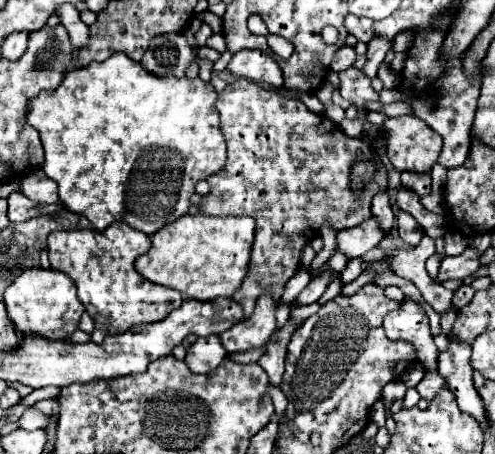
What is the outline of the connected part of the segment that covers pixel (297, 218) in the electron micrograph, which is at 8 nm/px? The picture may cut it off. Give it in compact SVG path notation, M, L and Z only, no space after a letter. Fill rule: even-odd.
M236 79L218 95L214 107L220 115L222 133L228 141L228 159L226 165L208 179L210 193L202 197L198 207L204 215L250 215L256 219L256 237L252 245L248 275L242 281L242 287L234 293L234 299L244 307L244 315L248 319L262 291L270 291L276 303L280 301L284 285L302 267L302 247L306 247L318 235L322 223L328 221L334 231L342 231L356 227L372 217L372 197L378 191L388 191L388 175L380 155L370 155L368 143L362 143L362 139L346 137L334 121L312 113L296 97L284 97L280 93L266 91L248 79ZM354 159L374 159L374 163L378 163L378 175L374 175L374 179L370 179L370 183L366 183L366 187L362 187L358 193L350 191L350 163L354 163Z

